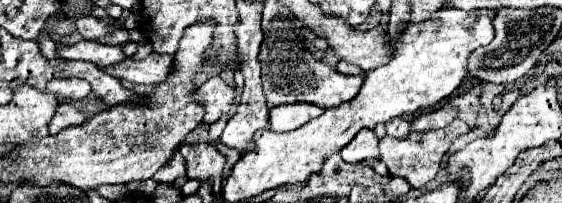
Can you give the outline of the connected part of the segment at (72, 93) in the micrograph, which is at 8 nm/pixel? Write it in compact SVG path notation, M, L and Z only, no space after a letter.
M56 77L52 79L48 85L46 85L46 91L52 93L52 95L58 95L58 97L64 97L64 99L70 99L70 101L76 101L76 99L84 99L90 95L90 83L84 81L84 79L76 79L76 77Z

